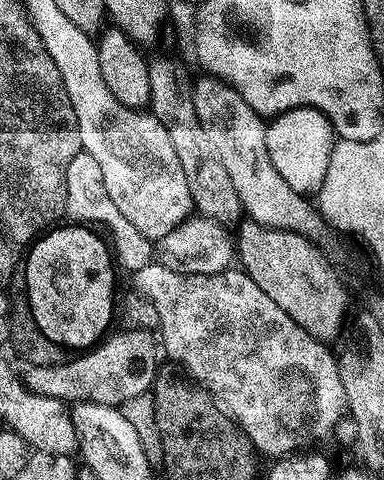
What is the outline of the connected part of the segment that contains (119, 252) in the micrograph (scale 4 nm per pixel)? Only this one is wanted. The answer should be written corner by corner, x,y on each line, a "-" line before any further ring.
85,151
76,154
72,163
68,163
65,216
74,223
89,223
94,227
103,225
110,232
109,240
112,242
112,256
115,262
121,268
123,265
127,271
139,269
155,260
156,249
151,238
136,231
136,227
132,227
132,223
128,223
126,216
116,208
116,203
112,203
112,198
104,188
104,175
100,172
100,163
96,163
96,159
92,159
92,155

